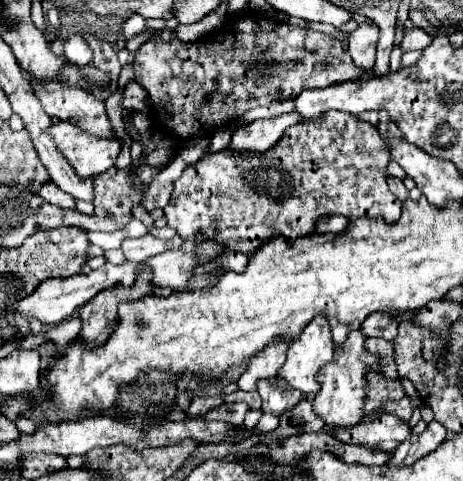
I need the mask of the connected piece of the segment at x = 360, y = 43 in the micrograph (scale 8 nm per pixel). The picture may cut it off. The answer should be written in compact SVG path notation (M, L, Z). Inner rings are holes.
M360 23L348 37L348 53L354 63L362 69L372 69L376 59L376 43L380 37L380 29L374 23Z

